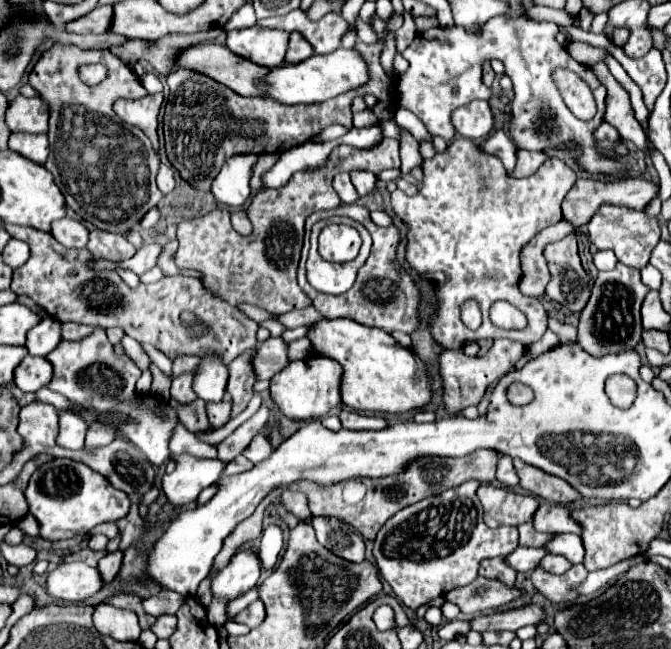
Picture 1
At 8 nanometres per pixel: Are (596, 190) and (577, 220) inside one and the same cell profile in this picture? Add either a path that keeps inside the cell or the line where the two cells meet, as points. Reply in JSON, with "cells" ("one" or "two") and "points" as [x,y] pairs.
{"cells":"one","points":[[591,205]]}

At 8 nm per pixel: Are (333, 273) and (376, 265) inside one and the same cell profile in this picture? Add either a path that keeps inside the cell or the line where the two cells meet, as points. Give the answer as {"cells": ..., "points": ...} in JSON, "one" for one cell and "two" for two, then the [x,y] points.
{"cells":"two","points":[[307,279],[308,283],[315,290],[319,291],[319,294],[343,295],[354,286],[359,270],[365,265],[371,253],[372,238]]}

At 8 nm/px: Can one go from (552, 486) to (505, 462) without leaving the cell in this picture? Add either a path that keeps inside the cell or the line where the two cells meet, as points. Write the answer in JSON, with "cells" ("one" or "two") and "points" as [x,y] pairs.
{"cells":"two","points":[[513,458],[513,464],[516,473],[520,478],[518,489]]}

